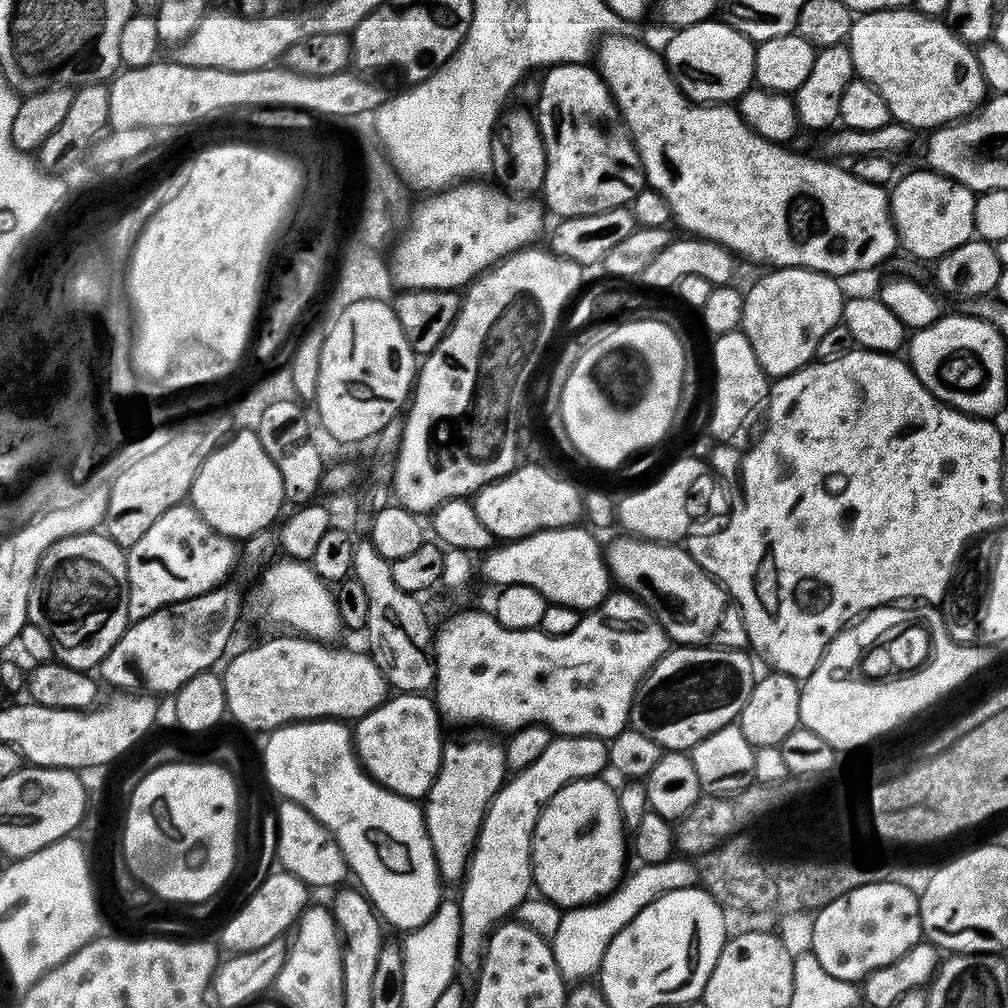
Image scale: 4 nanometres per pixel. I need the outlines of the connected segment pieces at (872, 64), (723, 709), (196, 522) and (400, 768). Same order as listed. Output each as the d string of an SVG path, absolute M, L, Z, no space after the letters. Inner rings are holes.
M912 6L865 12L853 19L846 43L854 58L856 76L886 98L888 115L897 124L913 130L935 130L973 115L985 103L986 85L975 51L957 38L943 19L924 16Z
M676 646L667 652L646 675L632 699L630 727L654 738L661 749L673 752L690 750L710 734L722 730L739 717L750 690L756 685L758 672L752 669L753 657L739 648L711 646Z
M191 503L175 504L166 510L166 514L127 549L129 621L141 620L167 604L221 587L236 564L238 548L232 544L235 543L229 537L215 532Z
M405 692L393 695L354 724L354 743L360 763L372 779L408 800L424 798L435 782L446 743L440 737L442 717L435 699L428 694Z

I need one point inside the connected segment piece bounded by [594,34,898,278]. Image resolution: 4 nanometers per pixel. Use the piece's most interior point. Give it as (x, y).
(722, 182)

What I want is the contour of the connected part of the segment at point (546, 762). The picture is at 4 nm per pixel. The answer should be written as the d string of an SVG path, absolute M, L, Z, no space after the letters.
M556 736L542 750L541 756L534 758L530 766L521 772L515 773L504 781L497 790L496 796L489 802L485 812L484 821L481 823L472 856L468 860L466 875L463 877L464 889L460 892L458 903L460 906L460 958L459 967L471 974L479 973L480 962L484 958L484 945L488 943L489 935L497 924L507 921L508 916L528 896L528 891L533 891L532 882L532 835L541 810L550 802L560 788L565 788L575 780L590 780L601 775L603 768L609 767L608 744L598 736Z

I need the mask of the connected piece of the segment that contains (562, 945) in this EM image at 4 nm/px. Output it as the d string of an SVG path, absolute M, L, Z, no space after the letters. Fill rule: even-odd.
M672 856L662 863L643 864L636 868L603 900L581 908L567 909L561 915L563 917L550 943L565 979L584 980L591 977L588 976L590 974L595 975L610 942L642 909L670 890L695 887L699 881L695 863L684 856Z

